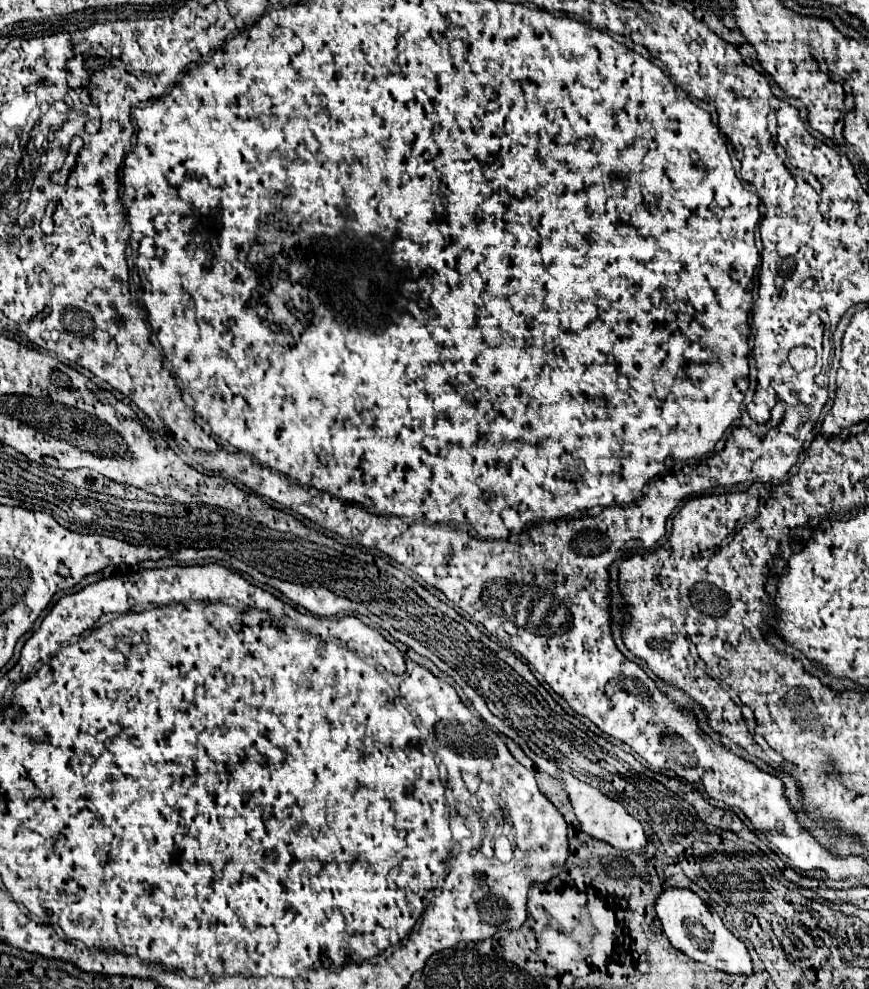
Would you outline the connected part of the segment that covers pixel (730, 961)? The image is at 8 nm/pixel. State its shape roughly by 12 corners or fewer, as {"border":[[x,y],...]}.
{"border":[[665,889],[655,913],[671,945],[725,973],[751,957],[691,889]]}

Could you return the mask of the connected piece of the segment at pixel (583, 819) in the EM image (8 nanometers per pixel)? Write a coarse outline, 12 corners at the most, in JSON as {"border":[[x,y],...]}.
{"border":[[571,777],[563,789],[581,831],[643,851],[641,823],[621,803]]}

